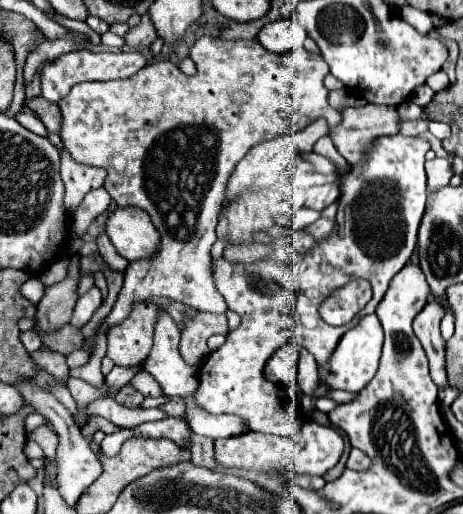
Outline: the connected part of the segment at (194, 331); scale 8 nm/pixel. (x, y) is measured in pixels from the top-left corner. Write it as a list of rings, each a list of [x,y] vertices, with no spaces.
[[[195,313],[181,331],[179,353],[189,365],[201,365],[207,357],[207,339],[215,333],[227,335],[227,317],[215,313]]]

